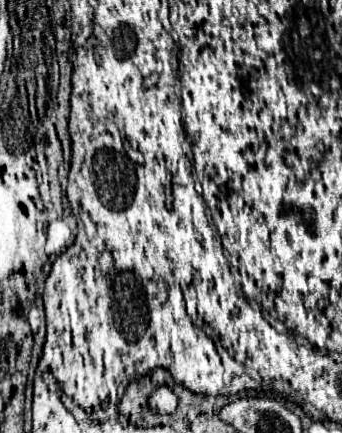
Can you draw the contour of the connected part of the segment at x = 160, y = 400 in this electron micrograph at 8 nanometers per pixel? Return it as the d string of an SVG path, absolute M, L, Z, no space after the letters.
M167 385L155 387L155 391L149 395L149 409L159 415L173 413L177 409L177 403L179 403L179 397Z

